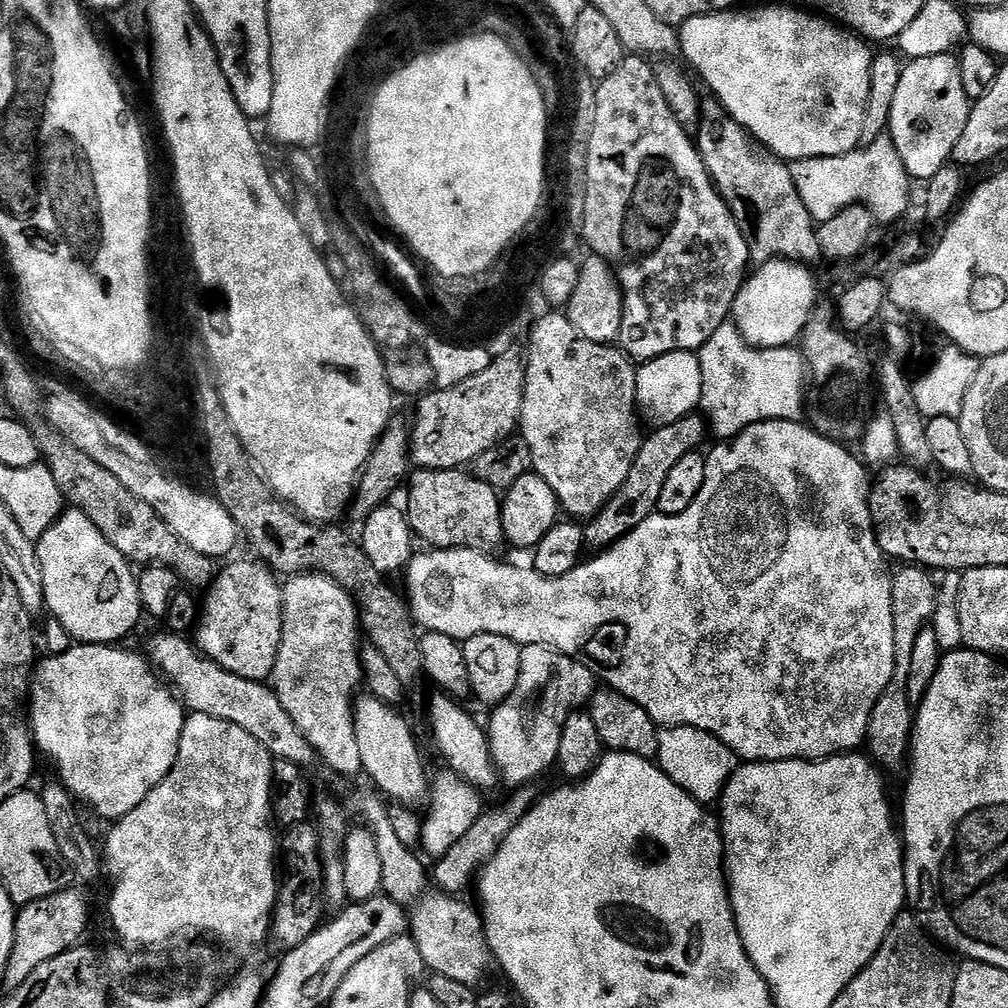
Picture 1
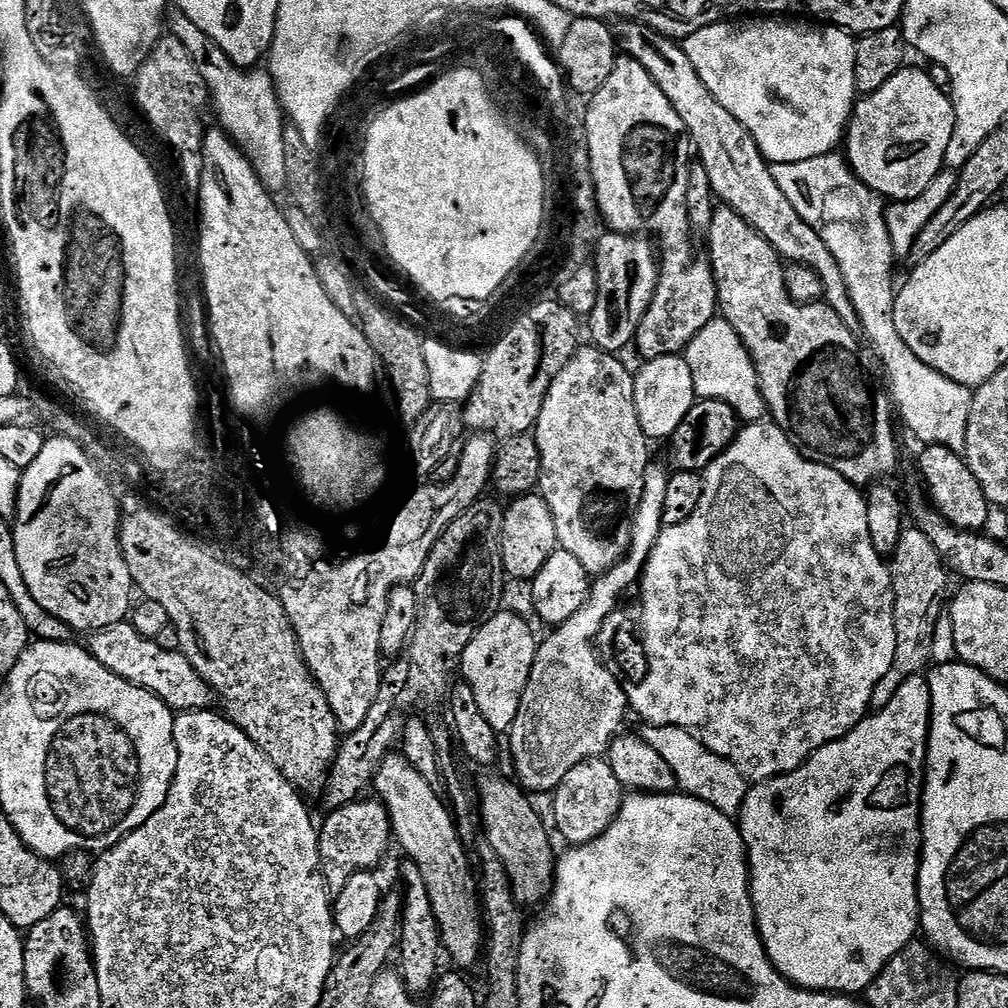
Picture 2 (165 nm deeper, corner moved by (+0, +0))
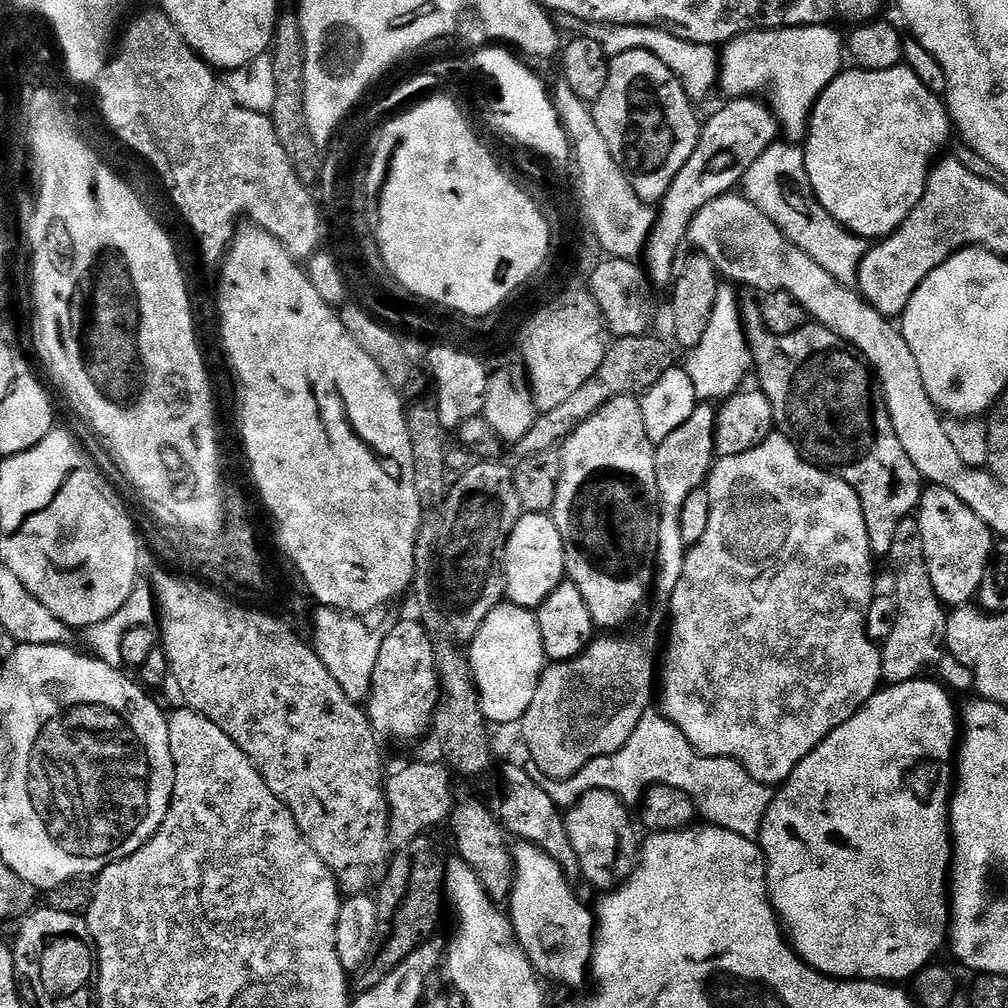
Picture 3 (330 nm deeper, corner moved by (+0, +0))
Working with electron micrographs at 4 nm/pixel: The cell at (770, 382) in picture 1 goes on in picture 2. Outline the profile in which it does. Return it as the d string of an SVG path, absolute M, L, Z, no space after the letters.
M717 316L702 328L684 351L697 399L724 401L744 422L765 419L767 404L760 386L756 364L746 350L740 336L727 319Z

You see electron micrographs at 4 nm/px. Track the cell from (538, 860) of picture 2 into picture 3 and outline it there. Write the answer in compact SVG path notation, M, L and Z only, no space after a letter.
M517 843L512 848L514 895L510 919L524 953L545 981L580 988L589 983L592 951L596 949L597 917L576 897L568 885L565 869L550 854L533 844Z

